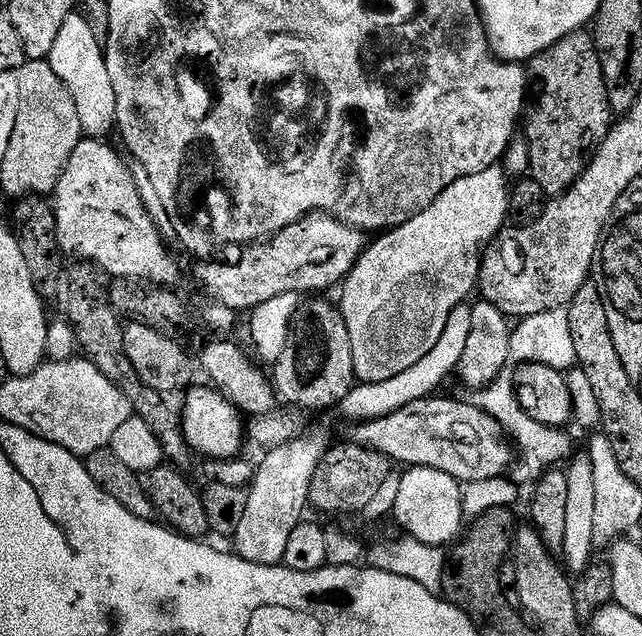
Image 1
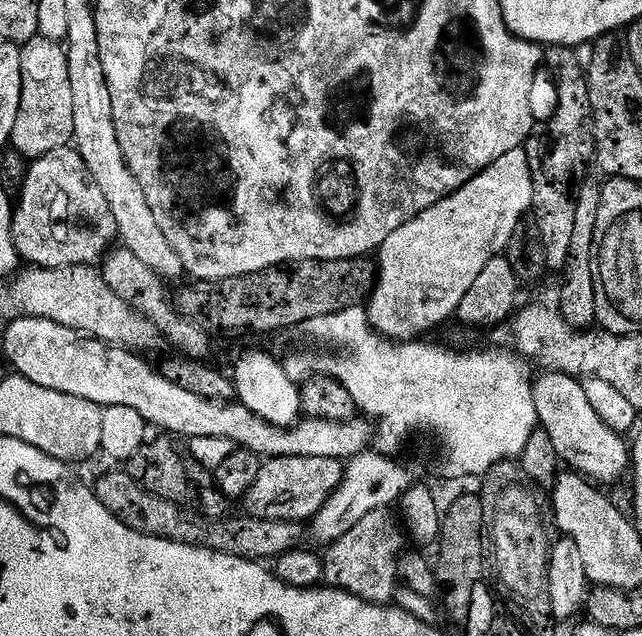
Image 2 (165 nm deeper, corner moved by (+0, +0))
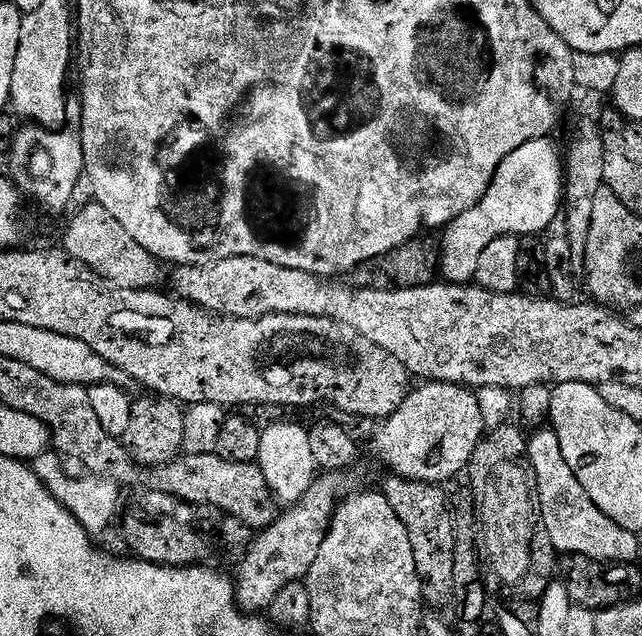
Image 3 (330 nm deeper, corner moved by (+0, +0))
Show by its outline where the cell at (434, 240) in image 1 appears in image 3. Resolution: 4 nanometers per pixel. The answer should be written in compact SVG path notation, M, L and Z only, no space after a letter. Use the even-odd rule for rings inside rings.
M545 138L518 146L498 166L486 194L466 214L458 214L443 229L444 248L439 249L443 279L450 284L468 284L475 281L478 261L494 238L519 236L532 238L547 233L562 212L564 199L564 166L562 152Z

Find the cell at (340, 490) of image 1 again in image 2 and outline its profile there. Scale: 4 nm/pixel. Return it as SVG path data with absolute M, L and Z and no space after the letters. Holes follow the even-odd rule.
M274 456L264 460L258 478L244 495L242 504L247 515L263 520L308 522L322 510L324 503L333 496L344 481L346 464L334 458L310 458L309 456Z

